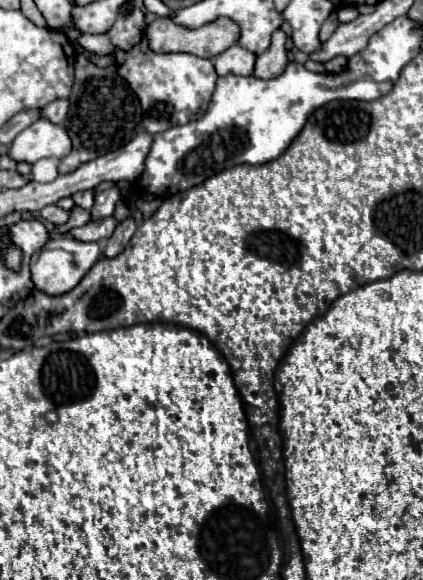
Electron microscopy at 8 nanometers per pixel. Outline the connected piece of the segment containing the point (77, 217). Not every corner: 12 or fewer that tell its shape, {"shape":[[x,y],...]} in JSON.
{"shape":[[75,206],[67,223],[59,230],[61,235],[68,230],[80,227],[91,219],[90,211]]}

